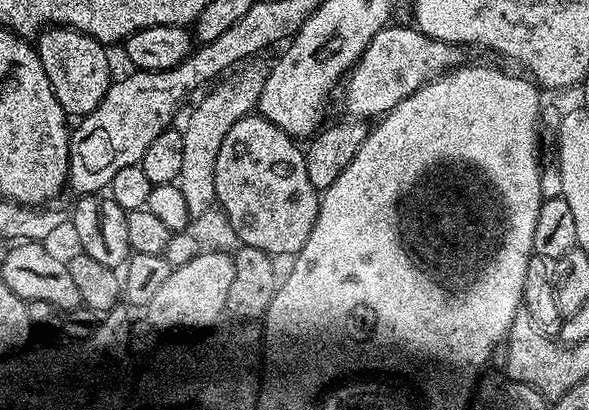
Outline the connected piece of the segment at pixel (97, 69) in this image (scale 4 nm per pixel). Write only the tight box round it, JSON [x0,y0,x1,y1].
[34,26,114,118]

